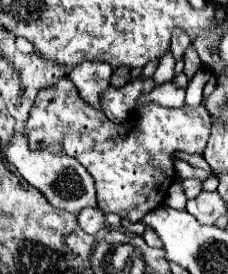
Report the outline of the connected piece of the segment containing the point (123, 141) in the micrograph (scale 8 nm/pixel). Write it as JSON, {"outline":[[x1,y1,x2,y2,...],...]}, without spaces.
{"outline":[[64,77,56,87,48,87,38,93,24,131,28,135,30,149,46,149,52,143,62,143,64,153,76,157,94,177,98,207,136,223,164,203,166,191,176,177,170,157,172,151,204,151,210,137,210,115,202,105,166,109,162,105,148,103,132,111,126,123,114,125,102,111,88,107,72,81]]}

